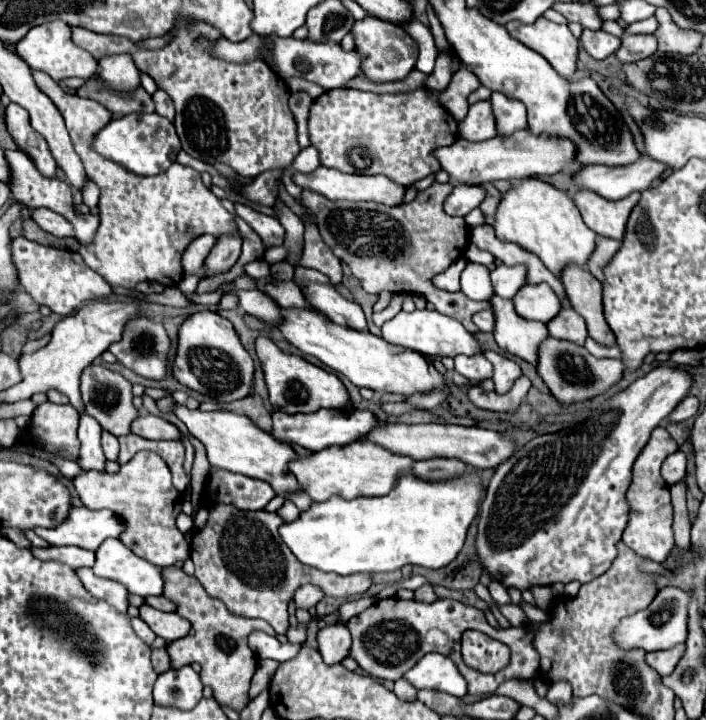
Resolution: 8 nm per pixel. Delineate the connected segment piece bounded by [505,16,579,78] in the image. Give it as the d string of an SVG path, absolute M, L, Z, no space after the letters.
M541 16L535 24L507 22L505 28L515 40L539 52L563 78L571 78L575 74L579 40L565 24L555 24Z

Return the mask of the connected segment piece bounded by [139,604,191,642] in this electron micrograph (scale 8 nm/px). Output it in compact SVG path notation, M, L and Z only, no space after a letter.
M143 604L139 610L141 610L141 618L149 624L149 628L157 636L165 638L167 642L179 640L179 638L187 636L191 630L191 624L175 612L161 612L161 610L155 610L147 604Z

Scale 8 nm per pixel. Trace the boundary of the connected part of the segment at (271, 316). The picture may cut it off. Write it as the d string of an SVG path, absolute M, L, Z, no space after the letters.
M223 282L217 288L221 294L235 294L239 308L259 320L263 320L265 324L277 324L281 318L279 306L275 304L275 300L271 300L267 294L259 292L259 290L239 290L233 286L233 282Z

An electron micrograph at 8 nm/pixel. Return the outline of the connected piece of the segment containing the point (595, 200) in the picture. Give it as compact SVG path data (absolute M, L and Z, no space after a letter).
M577 190L573 200L583 214L585 224L597 232L599 236L621 240L625 234L627 218L633 210L633 206L639 202L639 192L629 194L623 200L605 200L603 196L591 192L591 190Z

